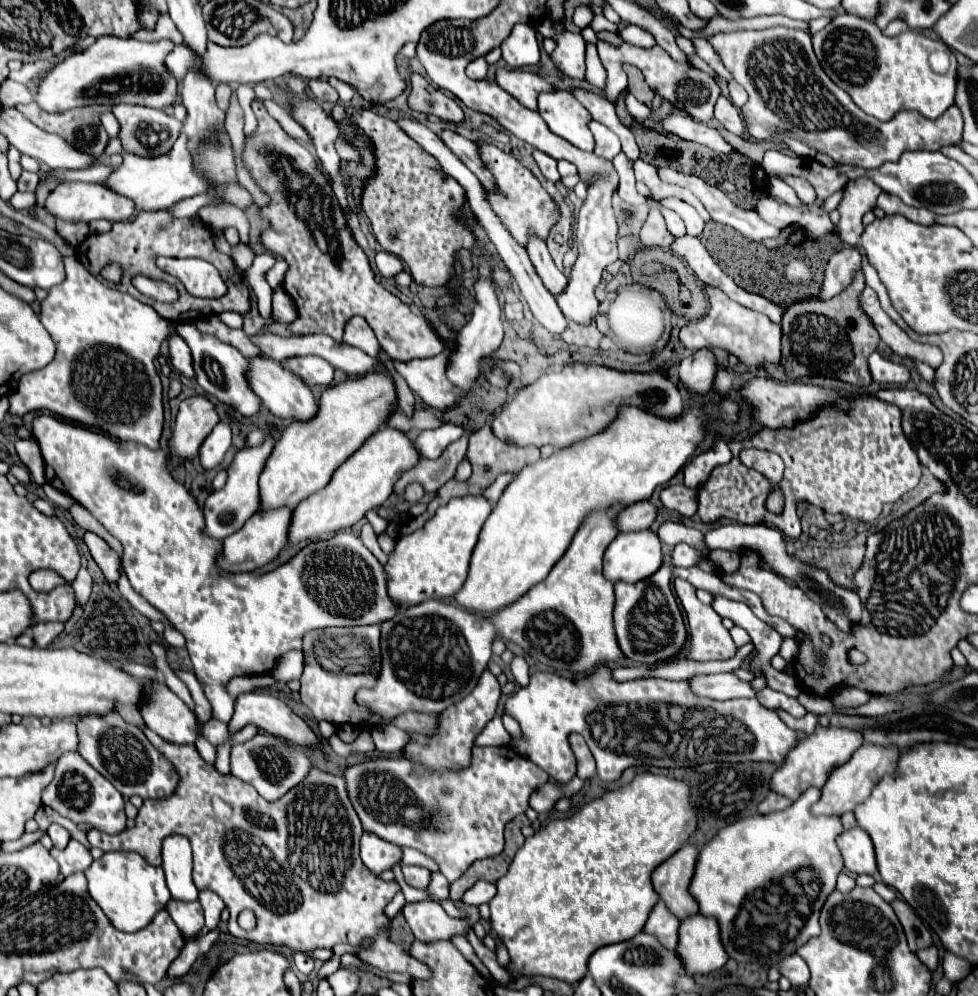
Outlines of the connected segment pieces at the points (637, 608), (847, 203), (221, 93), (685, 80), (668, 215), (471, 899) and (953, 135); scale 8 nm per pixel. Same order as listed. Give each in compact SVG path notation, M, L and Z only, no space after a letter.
M680 543L672 551L670 563L662 563L662 567L638 581L638 583L624 583L616 581L616 607L614 607L614 629L616 639L620 645L620 651L626 659L642 665L656 665L660 661L666 661L674 657L682 645L686 643L686 627L682 621L682 613L678 609L678 603L670 589L670 577L672 577L672 565L696 566L699 561L708 559L708 555L700 549L694 549L686 543Z
M866 177L856 179L844 187L844 197L838 205L840 221L834 229L834 233L848 245L858 245L860 235L864 231L862 217L864 213L872 211L876 207L876 197L880 195L880 187L872 185Z
M218 85L216 87L216 101L218 101L218 107L222 109L222 111L226 111L228 109L228 101L230 101L230 95L232 95L232 89L230 89L230 85Z
M598 41L598 53L600 53L600 59L602 59L602 65L608 73L608 81L606 81L606 91L604 95L614 103L618 99L618 95L624 91L624 71L622 71L622 65L624 63L630 63L630 65L636 65L644 77L646 77L646 83L650 85L650 89L660 95L662 99L670 101L674 107L686 111L694 121L700 121L700 123L708 123L714 119L714 103L720 95L720 87L716 83L716 79L692 65L686 65L686 63L678 63L674 61L662 47L654 45L652 49L640 49L640 47L634 47L634 45L626 45L622 43L620 47L612 47L604 41Z
M662 209L662 217L664 217L664 221L666 221L668 231L670 231L674 237L682 237L682 235L686 235L684 223L682 223L682 219L680 219L674 211L670 211L670 209Z
M478 881L478 883L470 889L470 893L462 897L462 903L468 903L468 905L482 905L482 903L488 903L494 895L496 895L496 885L494 885L494 883Z
M770 27L762 31L716 33L708 41L732 77L748 91L748 103L742 107L742 115L746 131L754 141L766 141L772 133L786 129L834 161L876 169L876 165L884 161L896 161L904 151L938 151L962 139L962 117L954 105L934 121L912 111L896 113L896 117L886 123L868 117L854 105L852 97L822 71L812 51L810 35L804 31Z

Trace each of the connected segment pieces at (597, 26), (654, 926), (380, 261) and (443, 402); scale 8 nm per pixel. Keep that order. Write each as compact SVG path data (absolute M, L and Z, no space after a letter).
M596 15L594 17L594 21L592 21L592 25L590 25L596 33L598 31L612 31L612 33L618 33L618 27L614 25L614 23L610 23L610 21L606 21L602 15Z
M658 901L648 917L644 931L660 937L662 945L668 945L668 949L676 949L678 927L680 927L680 919L674 913L670 913L670 909L662 901Z
M388 252L376 254L375 262L382 277L394 277L403 270L401 259Z
M448 351L428 357L428 359L414 359L408 363L394 361L398 373L408 381L410 389L430 407L434 409L448 409L458 399L466 397L470 391L464 391L452 385L446 377L446 369L450 363Z

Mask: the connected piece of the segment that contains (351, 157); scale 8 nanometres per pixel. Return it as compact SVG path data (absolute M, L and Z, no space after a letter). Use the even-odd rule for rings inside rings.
M338 139L335 144L338 155L342 161L361 161L361 157L358 152L348 143Z

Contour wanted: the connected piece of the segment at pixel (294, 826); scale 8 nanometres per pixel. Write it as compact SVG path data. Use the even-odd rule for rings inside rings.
M142 725L144 735L176 765L182 781L172 797L164 801L144 801L136 827L126 829L118 835L106 835L100 831L88 831L88 841L92 847L102 851L136 851L150 865L162 863L162 841L164 829L172 829L172 835L184 835L192 843L194 855L194 871L192 879L198 889L212 889L222 897L230 911L228 929L238 939L256 941L262 945L288 945L292 949L302 949L304 953L314 951L318 947L332 949L338 943L358 945L364 937L374 937L374 945L368 951L360 953L360 959L370 963L372 967L384 973L410 973L414 979L424 979L428 973L428 965L412 959L410 953L404 951L402 945L390 943L388 935L380 935L380 927L388 923L384 915L384 907L392 901L392 897L400 891L396 881L382 881L372 875L360 859L358 843L360 831L352 829L352 821L358 821L352 803L348 801L344 779L322 769L312 769L306 781L288 791L274 803L264 801L252 785L216 771L214 765L206 763L194 745L172 745L162 737L156 737L146 725ZM250 909L256 915L256 927L252 931L244 931L238 925L238 915Z

